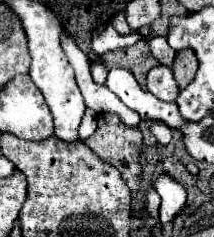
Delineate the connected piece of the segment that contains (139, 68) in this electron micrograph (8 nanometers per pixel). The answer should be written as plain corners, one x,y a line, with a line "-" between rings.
137,42
129,48
107,52
107,54
103,54
103,62
105,62
107,70
111,70
111,68
131,70
141,86
145,86
145,78
147,78
149,70
159,66
159,62
149,54
149,46
145,42

